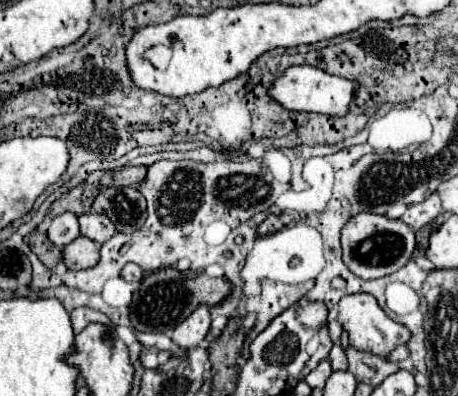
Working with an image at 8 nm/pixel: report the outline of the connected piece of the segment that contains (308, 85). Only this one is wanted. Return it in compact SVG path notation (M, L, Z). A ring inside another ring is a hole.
M300 65L300 67L290 67L286 73L278 79L274 79L270 87L270 97L276 99L282 107L288 111L304 111L304 113L324 113L332 117L342 117L348 113L350 103L354 101L358 93L358 83L340 75L330 75L318 67L310 65Z

